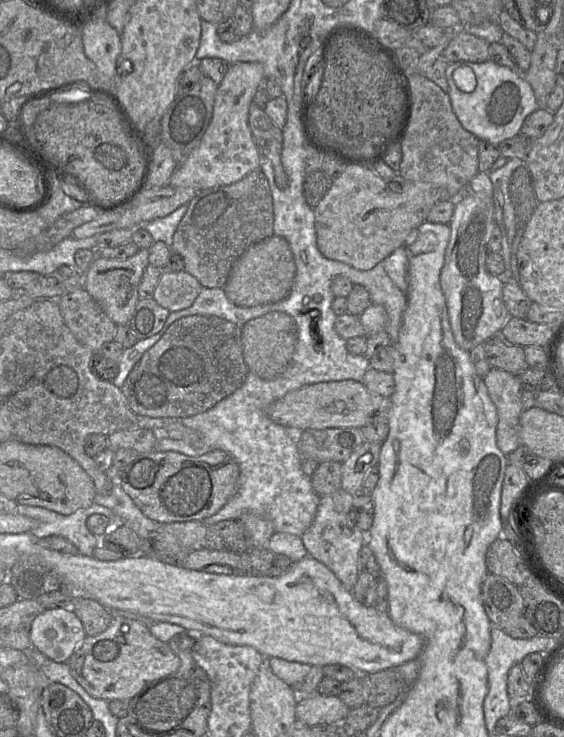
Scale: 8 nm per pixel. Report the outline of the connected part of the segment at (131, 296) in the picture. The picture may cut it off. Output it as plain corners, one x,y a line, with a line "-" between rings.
140,249
125,260
96,257
84,276
84,289
97,302
105,314
117,325
128,325
139,301
138,286
149,265
149,249

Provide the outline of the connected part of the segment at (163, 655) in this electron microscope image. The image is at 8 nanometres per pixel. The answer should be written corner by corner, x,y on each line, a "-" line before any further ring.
113,617
108,628
95,636
86,636
81,645
67,660
72,676
94,698
107,701
114,699
131,699
141,690
156,680
170,675
180,666
179,657
167,642
155,638
149,625
125,617

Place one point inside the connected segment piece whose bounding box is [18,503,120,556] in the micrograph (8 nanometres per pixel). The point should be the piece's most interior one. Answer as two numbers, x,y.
73,527

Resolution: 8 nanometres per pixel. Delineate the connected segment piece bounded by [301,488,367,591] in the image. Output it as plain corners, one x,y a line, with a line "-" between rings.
342,488
320,497
315,517
310,527
301,536
308,555
324,564
351,591
359,574
359,553
367,541
366,533
360,531
350,520
351,504
354,498
354,495

